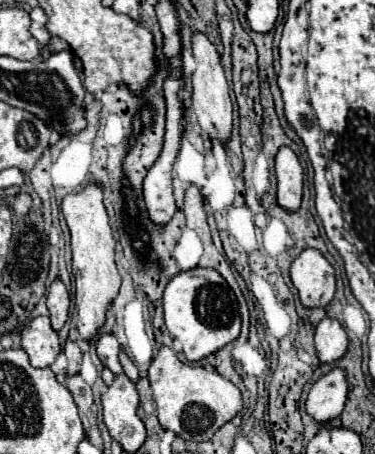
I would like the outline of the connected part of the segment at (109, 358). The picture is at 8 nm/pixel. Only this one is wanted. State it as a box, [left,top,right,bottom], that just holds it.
[95,335,121,373]

